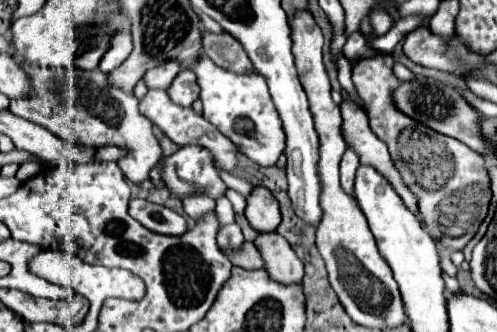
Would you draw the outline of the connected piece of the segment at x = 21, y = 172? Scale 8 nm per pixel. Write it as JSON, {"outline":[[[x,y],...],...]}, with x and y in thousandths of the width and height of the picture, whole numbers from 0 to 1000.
{"outline":[[[50,485],[50,491],[42,491],[38,497],[38,509],[34,509],[34,539],[38,545],[54,545],[58,533],[66,533],[66,527],[74,527],[78,515],[82,515],[87,503],[74,491],[74,485]]]}

